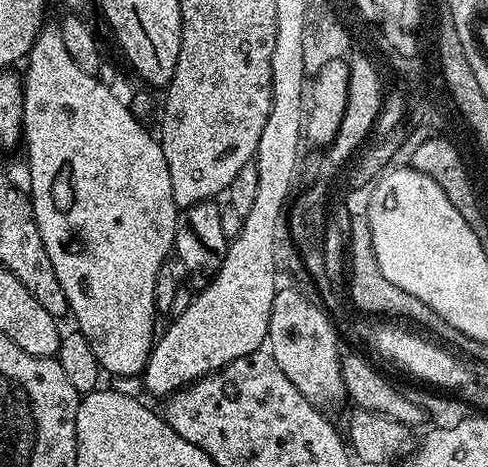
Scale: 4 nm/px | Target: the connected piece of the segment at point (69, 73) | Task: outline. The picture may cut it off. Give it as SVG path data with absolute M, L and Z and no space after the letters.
M52 22L46 23L37 41L31 46L27 63L24 65L23 87L25 89L25 101L23 102L23 149L27 155L27 163L31 174L31 188L28 195L33 201L33 217L39 226L39 234L43 238L43 246L47 246L47 258L51 258L51 266L55 266L55 278L59 278L59 286L63 286L63 294L69 303L69 311L72 319L77 319L76 331L87 338L91 346L91 354L99 362L102 373L113 376L137 376L140 377L145 370L145 363L149 357L149 351L153 349L155 331L153 332L153 319L158 319L159 313L155 304L156 276L166 263L165 255L174 251L173 239L177 229L179 209L175 198L171 194L171 174L167 170L167 158L163 158L158 137L149 132L144 132L142 121L133 114L133 109L125 104L101 81L101 78L87 74L71 62L71 54L67 54L67 46L63 46L58 25Z

